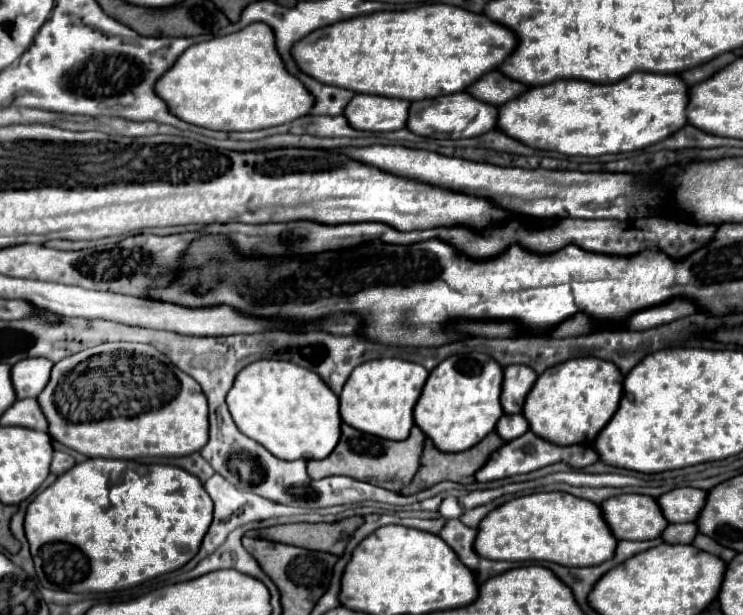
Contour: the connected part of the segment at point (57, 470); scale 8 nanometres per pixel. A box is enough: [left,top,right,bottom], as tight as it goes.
[50,451,74,475]

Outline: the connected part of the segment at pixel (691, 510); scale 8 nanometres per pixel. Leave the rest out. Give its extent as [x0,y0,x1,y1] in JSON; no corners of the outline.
[658,487,708,523]

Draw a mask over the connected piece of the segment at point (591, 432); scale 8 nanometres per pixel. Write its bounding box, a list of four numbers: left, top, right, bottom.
[522,357,624,445]

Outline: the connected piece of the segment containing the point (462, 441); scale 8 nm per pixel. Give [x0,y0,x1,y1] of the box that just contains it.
[414,351,502,451]

